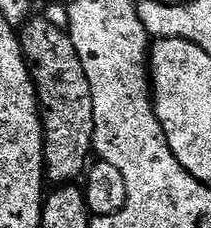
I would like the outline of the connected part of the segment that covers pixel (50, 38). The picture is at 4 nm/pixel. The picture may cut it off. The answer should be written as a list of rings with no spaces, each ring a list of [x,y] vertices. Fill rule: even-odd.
[[[29,20],[25,29],[20,29],[19,35],[25,61],[29,63],[33,74],[33,85],[37,88],[37,103],[41,106],[41,125],[45,131],[45,174],[48,183],[60,186],[80,181],[86,175],[89,156],[93,152],[93,103],[87,74],[83,74],[83,62],[79,62],[79,54],[68,31],[55,26],[50,20]]]

